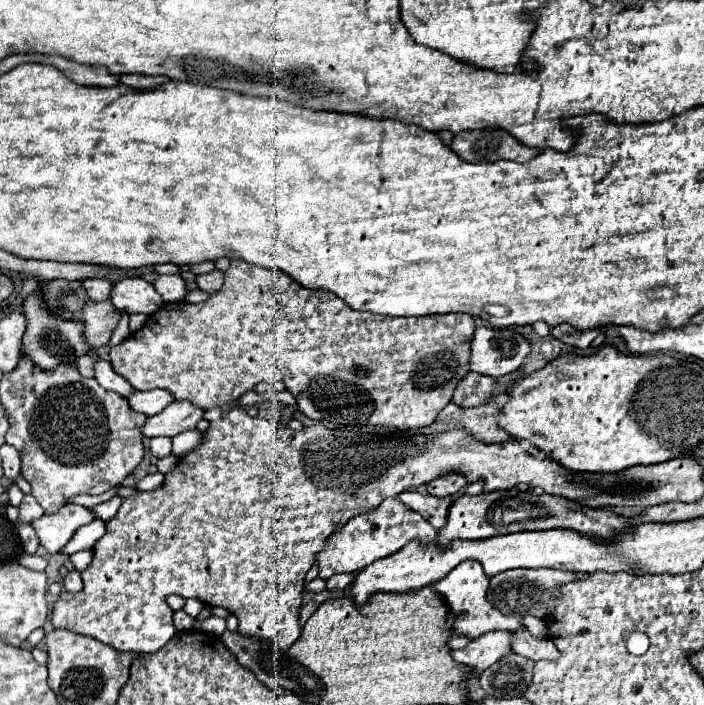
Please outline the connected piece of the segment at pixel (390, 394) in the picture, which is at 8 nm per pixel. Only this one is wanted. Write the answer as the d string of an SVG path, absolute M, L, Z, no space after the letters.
M234 260L228 268L228 272L224 274L224 288L220 292L216 292L214 296L210 296L206 302L200 304L188 304L188 302L170 302L164 304L156 314L148 316L146 324L130 334L122 344L114 346L110 350L110 362L112 368L126 378L134 390L154 390L154 388L164 388L168 390L174 400L188 400L192 402L196 408L202 410L212 410L212 408L220 408L228 402L238 400L242 394L254 390L256 384L260 382L284 382L286 388L294 394L296 402L298 402L298 410L312 418L312 420L320 420L326 426L396 426L402 430L408 428L424 428L430 426L436 416L442 412L442 408L450 402L452 394L454 394L454 386L466 376L468 368L468 360L470 360L470 334L474 332L474 318L470 314L458 312L458 314L446 314L446 316L430 316L430 318L392 318L392 316L380 316L380 314L370 314L370 312L358 312L352 310L350 306L346 306L346 302L342 302L340 298L336 298L330 292L324 290L310 290L300 286L298 282L294 282L286 272L276 270L276 268L262 268L262 266L254 266L242 260Z

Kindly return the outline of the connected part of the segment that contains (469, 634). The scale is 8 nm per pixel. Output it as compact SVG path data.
M474 560L460 562L460 566L454 568L450 574L446 574L446 578L434 582L434 588L444 596L444 600L448 602L448 608L456 616L456 622L452 626L452 634L456 634L456 636L466 636L466 638L474 640L490 630L510 630L512 632L522 626L520 618L504 616L494 606L490 606L490 602L486 600L488 576L484 574L480 562L474 562Z

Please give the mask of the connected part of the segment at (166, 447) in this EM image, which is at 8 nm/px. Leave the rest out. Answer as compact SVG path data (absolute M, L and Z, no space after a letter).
M164 436L152 438L152 440L150 440L150 452L152 452L152 456L156 456L156 458L170 456L170 454L172 454L172 440L170 440L170 438L164 438Z

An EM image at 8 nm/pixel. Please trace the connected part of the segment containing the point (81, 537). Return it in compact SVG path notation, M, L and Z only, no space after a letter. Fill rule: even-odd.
M92 520L90 524L86 524L86 526L80 526L78 530L76 530L76 534L68 540L68 544L60 550L62 554L76 554L76 552L80 552L80 550L92 550L92 544L102 536L106 532L106 526L104 526L104 522L102 520Z

